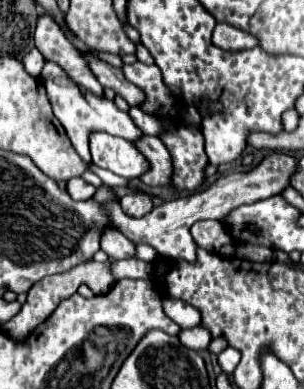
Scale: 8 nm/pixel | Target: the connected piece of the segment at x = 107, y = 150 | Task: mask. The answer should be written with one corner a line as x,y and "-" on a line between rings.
91,133
89,137
91,157
97,167
109,169
115,175
125,179
139,179
149,171
149,161
135,149
133,143
107,135
107,133

